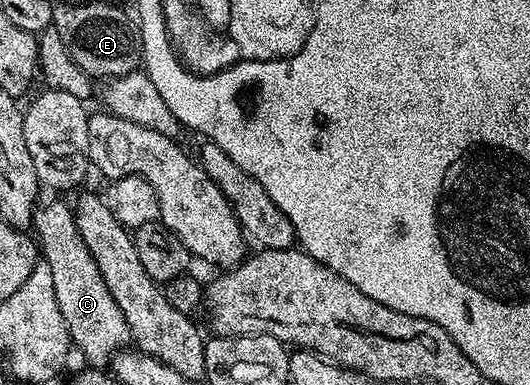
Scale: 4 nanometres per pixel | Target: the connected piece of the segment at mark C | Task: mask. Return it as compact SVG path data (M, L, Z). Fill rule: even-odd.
M41 190L31 228L43 262L51 270L57 305L64 327L69 329L72 347L76 351L78 348L92 367L104 369L118 352L130 347L133 335L123 310L111 296L107 282L103 282L103 274L99 274L95 258L91 258L91 250L87 250L87 242L83 242L83 234L79 234L74 209L65 199L56 191Z

